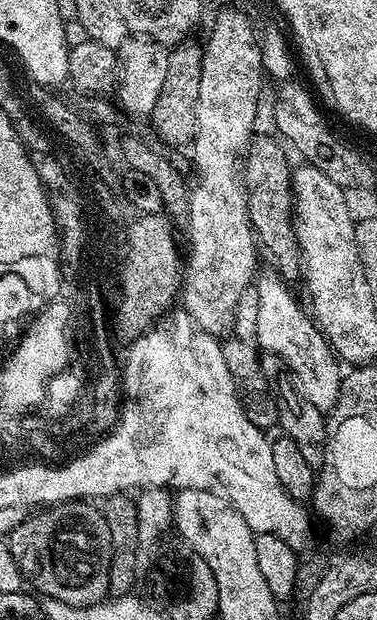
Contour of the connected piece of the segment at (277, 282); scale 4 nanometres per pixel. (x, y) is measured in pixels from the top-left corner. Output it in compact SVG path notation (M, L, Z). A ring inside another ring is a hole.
M270 271L260 277L261 274L255 281L259 293L258 346L262 350L270 349L278 357L274 358L288 372L289 369L293 372L293 377L297 380L296 392L305 404L313 405L322 411L332 409L339 398L343 376L337 354L326 341L316 320L306 310L306 314L301 310L300 303L293 298L293 293L289 290L292 288L276 272Z

